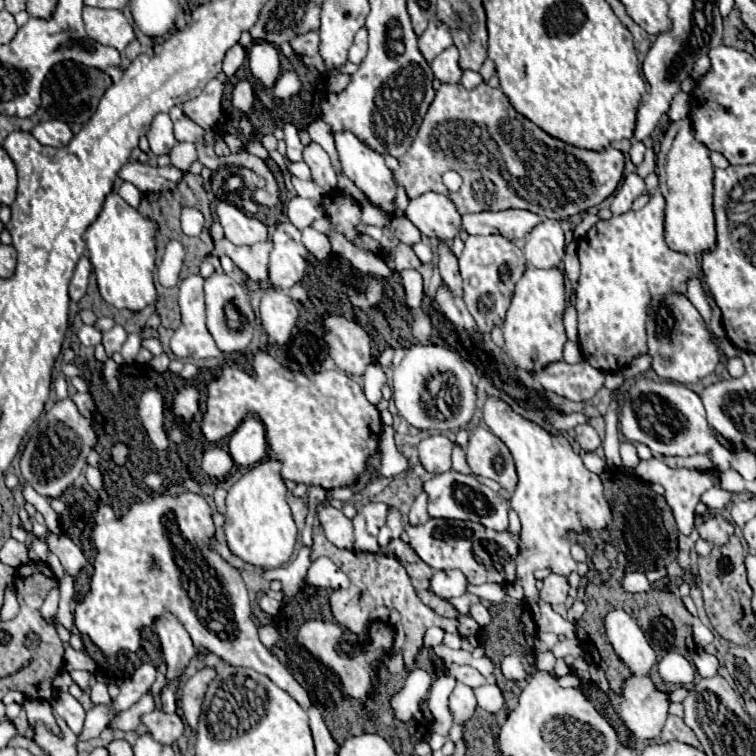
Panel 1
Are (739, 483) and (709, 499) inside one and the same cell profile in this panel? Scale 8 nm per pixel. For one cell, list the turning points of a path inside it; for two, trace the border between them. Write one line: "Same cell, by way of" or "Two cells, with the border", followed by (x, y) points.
Two cells, with the border (715, 487), (726, 489), (730, 492), (736, 492), (738, 494)

